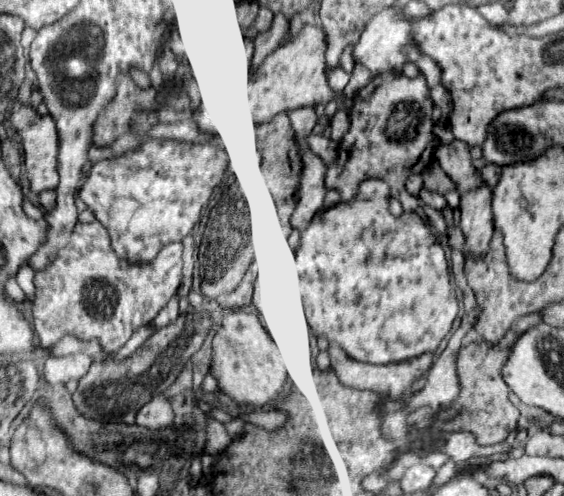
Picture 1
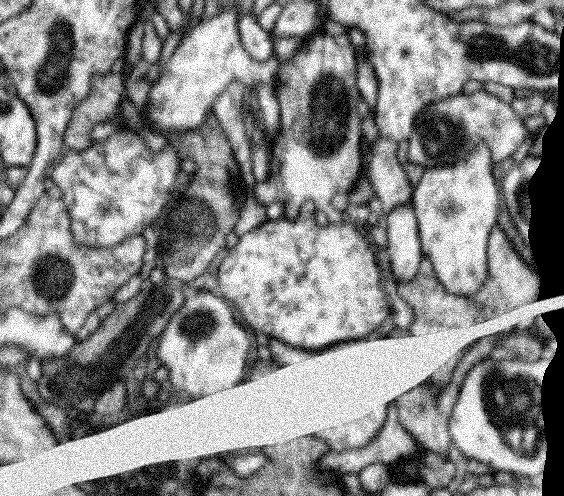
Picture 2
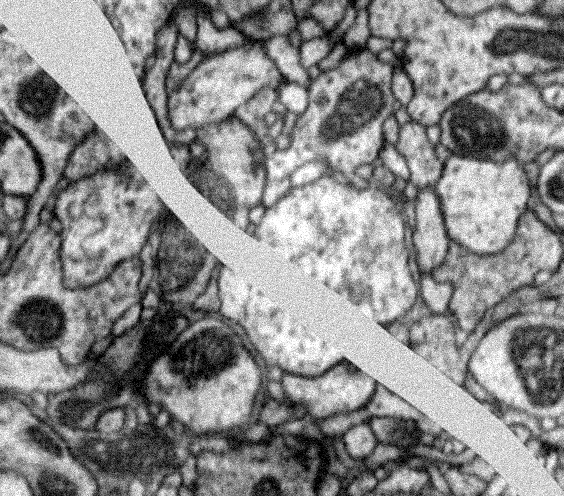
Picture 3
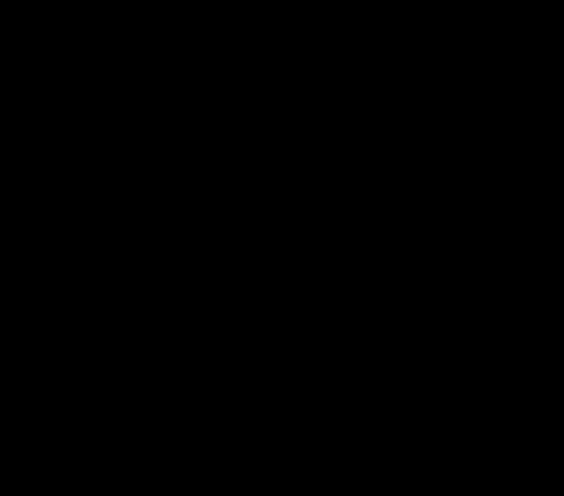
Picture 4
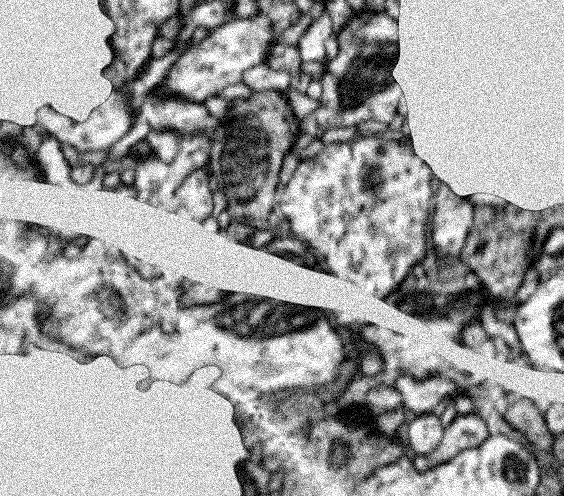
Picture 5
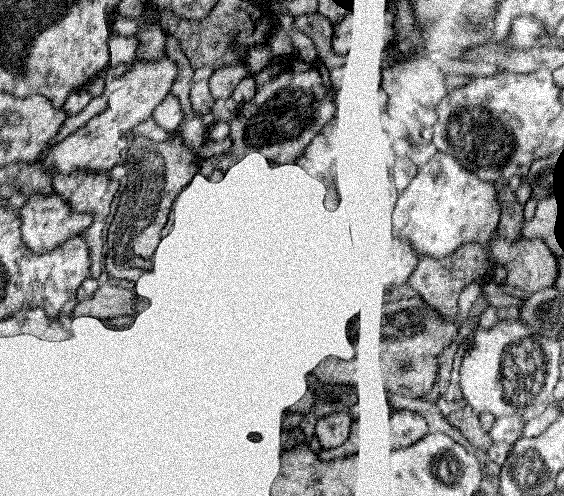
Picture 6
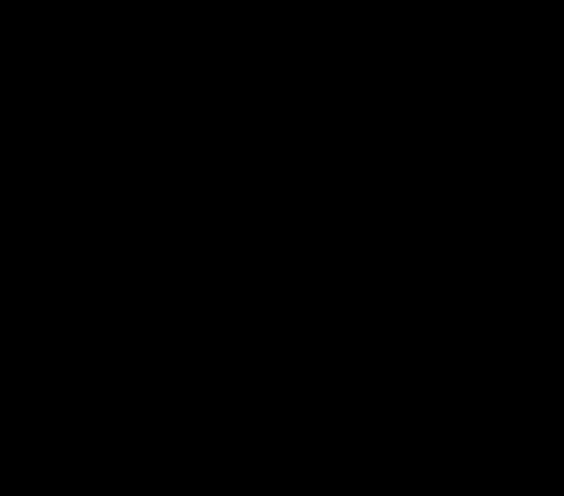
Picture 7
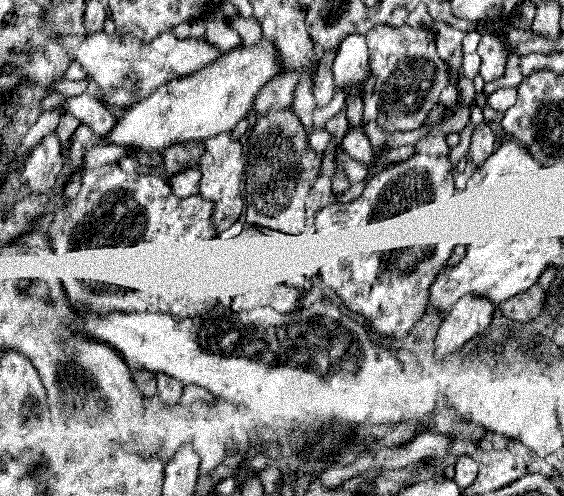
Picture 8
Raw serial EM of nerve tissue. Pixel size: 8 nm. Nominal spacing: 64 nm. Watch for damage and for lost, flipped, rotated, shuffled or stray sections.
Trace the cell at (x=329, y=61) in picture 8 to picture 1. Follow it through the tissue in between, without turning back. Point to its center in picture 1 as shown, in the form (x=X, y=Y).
(x=303, y=120)

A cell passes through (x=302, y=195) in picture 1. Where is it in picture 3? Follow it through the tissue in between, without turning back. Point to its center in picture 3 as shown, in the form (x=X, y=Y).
(x=274, y=191)

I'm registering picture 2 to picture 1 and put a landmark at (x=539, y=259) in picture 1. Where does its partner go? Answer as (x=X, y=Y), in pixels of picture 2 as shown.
(x=472, y=276)

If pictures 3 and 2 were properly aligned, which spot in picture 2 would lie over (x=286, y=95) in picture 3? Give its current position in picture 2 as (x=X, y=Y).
(x=255, y=87)

